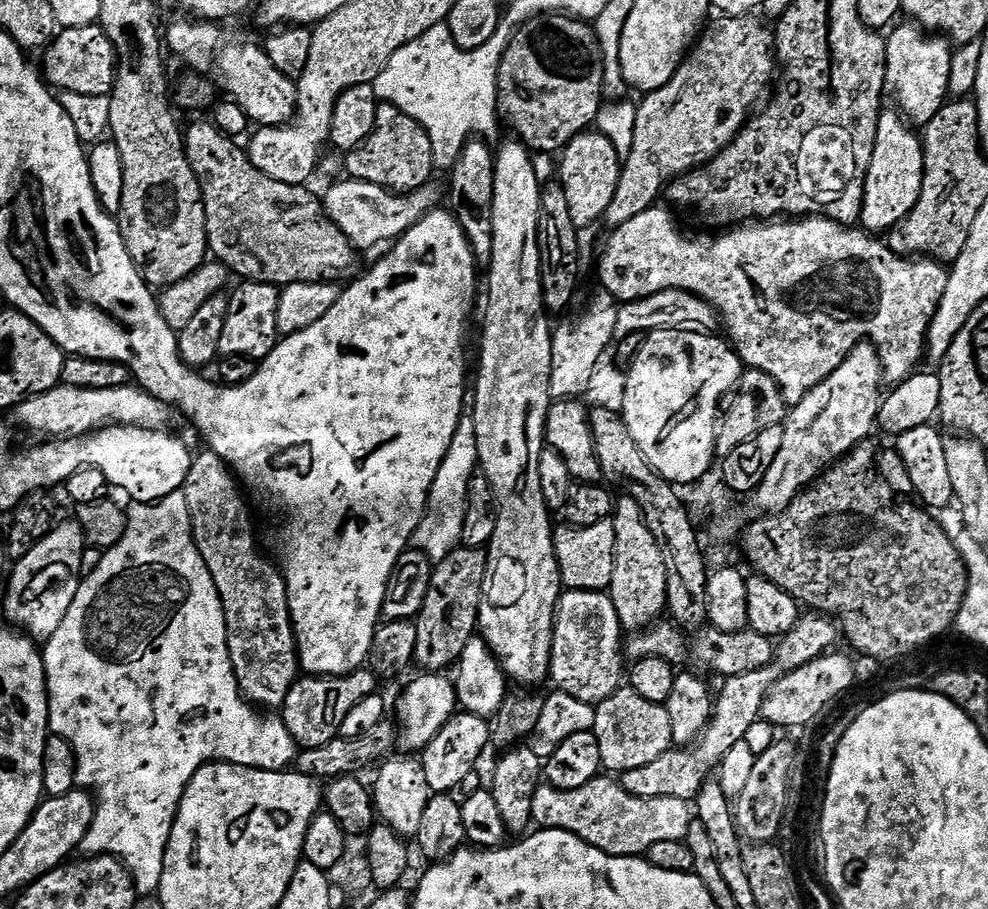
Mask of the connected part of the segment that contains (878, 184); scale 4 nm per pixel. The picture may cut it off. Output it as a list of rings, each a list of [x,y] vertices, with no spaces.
[[[916,132],[911,136],[876,136],[874,154],[864,179],[864,201],[859,218],[863,231],[886,234],[898,226],[898,222],[902,222],[918,202],[924,177],[924,145],[916,148],[920,140]]]

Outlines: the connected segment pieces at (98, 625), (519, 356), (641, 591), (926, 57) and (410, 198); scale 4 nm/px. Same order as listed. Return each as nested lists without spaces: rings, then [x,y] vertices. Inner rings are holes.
[[[183,491],[157,500],[155,504],[133,503],[131,507],[132,509],[129,507],[126,512],[128,525],[124,536],[114,547],[101,555],[104,557],[97,562],[96,569],[92,573],[89,571],[81,579],[78,594],[74,594],[74,602],[70,610],[66,610],[66,618],[62,618],[62,626],[58,626],[58,630],[54,630],[54,634],[43,645],[42,655],[44,673],[48,679],[48,726],[51,735],[68,740],[76,753],[77,785],[91,786],[98,793],[96,817],[92,819],[90,830],[81,842],[79,851],[84,854],[114,856],[131,871],[133,881],[137,885],[152,883],[152,886],[156,886],[164,873],[164,851],[168,849],[168,835],[172,833],[172,824],[176,821],[176,811],[180,809],[184,789],[202,763],[202,757],[196,752],[208,752],[207,759],[212,762],[241,764],[243,768],[257,768],[263,772],[282,772],[295,761],[298,745],[290,730],[286,730],[283,719],[263,720],[262,717],[256,716],[257,709],[246,702],[241,693],[228,653],[224,607],[214,586],[214,578],[194,542],[190,510],[186,506]]]
[[[515,142],[516,144],[504,144],[501,143],[498,148],[498,151],[495,153],[496,158],[496,173],[494,174],[494,206],[492,207],[492,221],[494,222],[494,246],[492,247],[492,261],[489,262],[486,266],[486,272],[488,272],[488,305],[484,308],[484,337],[480,340],[480,373],[475,373],[474,384],[476,380],[476,401],[471,401],[470,404],[470,414],[474,418],[474,434],[478,438],[478,458],[480,459],[478,468],[479,471],[487,478],[492,487],[492,495],[494,497],[494,515],[496,518],[496,529],[494,530],[494,538],[492,539],[491,544],[487,545],[486,551],[488,554],[488,563],[490,565],[488,570],[488,577],[484,583],[484,593],[480,599],[480,619],[478,621],[478,632],[479,635],[483,638],[488,644],[488,649],[496,655],[496,659],[499,660],[501,668],[504,669],[504,675],[509,681],[515,682],[517,680],[517,685],[526,686],[522,684],[540,684],[543,680],[547,681],[549,679],[550,673],[548,671],[548,666],[550,658],[552,657],[552,625],[556,617],[556,604],[559,602],[562,595],[562,585],[560,583],[560,567],[556,561],[556,547],[552,541],[552,534],[554,531],[554,523],[548,515],[550,515],[550,509],[546,501],[542,498],[542,481],[538,479],[538,458],[542,454],[542,450],[546,447],[546,441],[544,439],[544,427],[546,426],[546,418],[548,417],[548,407],[552,405],[553,398],[551,396],[551,344],[553,329],[548,328],[548,319],[550,319],[549,313],[544,307],[544,295],[542,294],[542,274],[540,273],[540,195],[542,193],[542,180],[539,180],[536,177],[536,168],[532,165],[532,159],[534,159],[533,153],[529,151],[523,143]]]
[[[621,495],[615,501],[611,521],[616,531],[616,545],[610,595],[621,629],[633,633],[665,615],[668,607],[668,571],[659,542],[644,525],[639,506],[629,496]]]
[[[911,23],[902,24],[893,27],[886,36],[888,49],[884,82],[890,96],[892,92],[893,98],[896,99],[895,107],[913,125],[923,126],[930,123],[949,99],[948,83],[953,49],[949,41],[939,35],[926,34],[925,29]]]
[[[344,178],[341,184],[336,184],[328,193],[323,193],[322,203],[324,211],[338,226],[338,230],[346,234],[348,241],[357,250],[376,248],[379,244],[387,245],[399,240],[422,217],[437,207],[436,192],[432,186],[397,194],[377,184],[351,178]]]

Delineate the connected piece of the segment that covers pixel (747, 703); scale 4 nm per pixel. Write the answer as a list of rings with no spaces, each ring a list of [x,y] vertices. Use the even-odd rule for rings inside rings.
[[[748,674],[734,675],[723,681],[723,688],[717,693],[713,705],[713,716],[708,727],[697,737],[696,741],[687,745],[685,750],[669,750],[662,758],[654,758],[650,766],[638,766],[638,770],[626,770],[619,777],[621,784],[631,796],[638,798],[678,798],[689,802],[695,801],[696,795],[704,784],[709,783],[711,774],[719,769],[725,754],[744,740],[746,731],[758,720],[762,702],[777,680],[768,680],[764,688],[760,688],[760,696],[756,692],[748,692],[744,684],[748,684]]]

